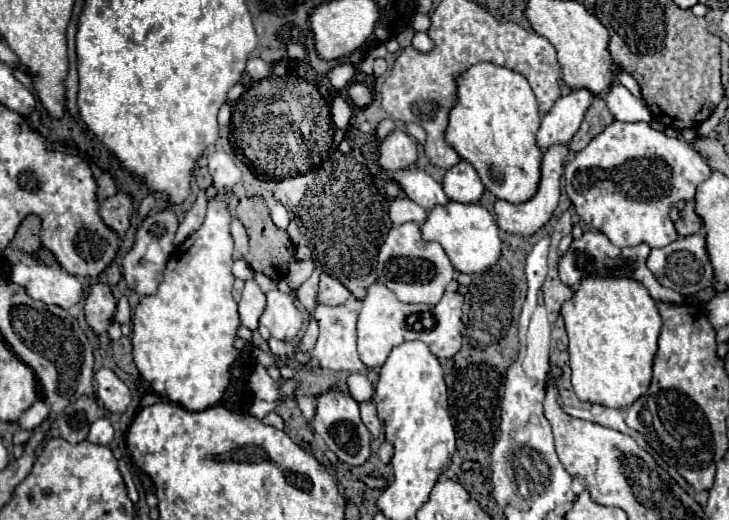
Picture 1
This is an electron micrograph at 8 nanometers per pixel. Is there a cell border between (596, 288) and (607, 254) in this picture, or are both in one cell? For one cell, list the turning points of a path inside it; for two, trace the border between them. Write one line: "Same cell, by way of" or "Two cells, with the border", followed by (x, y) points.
Two cells, with the border (575, 289), (578, 288), (580, 281), (587, 276), (628, 278), (641, 283), (648, 290), (650, 297), (657, 302)

